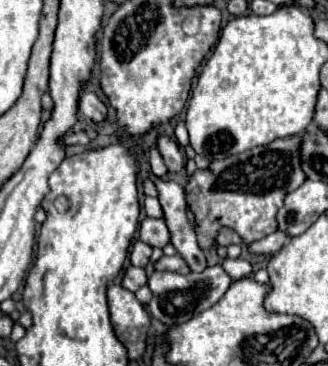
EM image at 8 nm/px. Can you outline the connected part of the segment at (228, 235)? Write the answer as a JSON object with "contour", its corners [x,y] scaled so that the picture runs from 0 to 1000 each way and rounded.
{"contour":[[[680,620],[674,631],[668,631],[668,648],[662,648],[662,669],[680,669],[680,675],[698,675],[698,669],[735,669],[741,658],[735,658],[735,648],[710,631],[710,626],[692,626],[692,620]]]}

